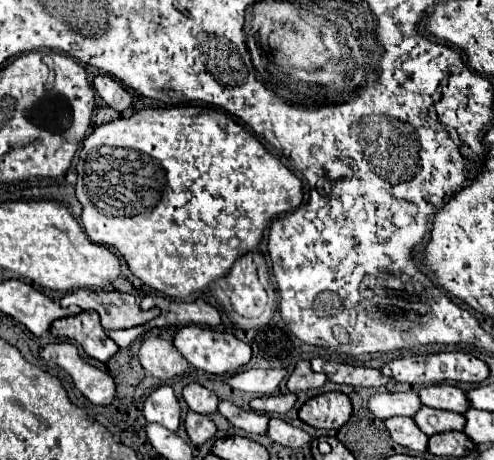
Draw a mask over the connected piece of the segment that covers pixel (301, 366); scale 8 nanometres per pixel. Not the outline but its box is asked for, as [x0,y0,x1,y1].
[287,361,327,393]

